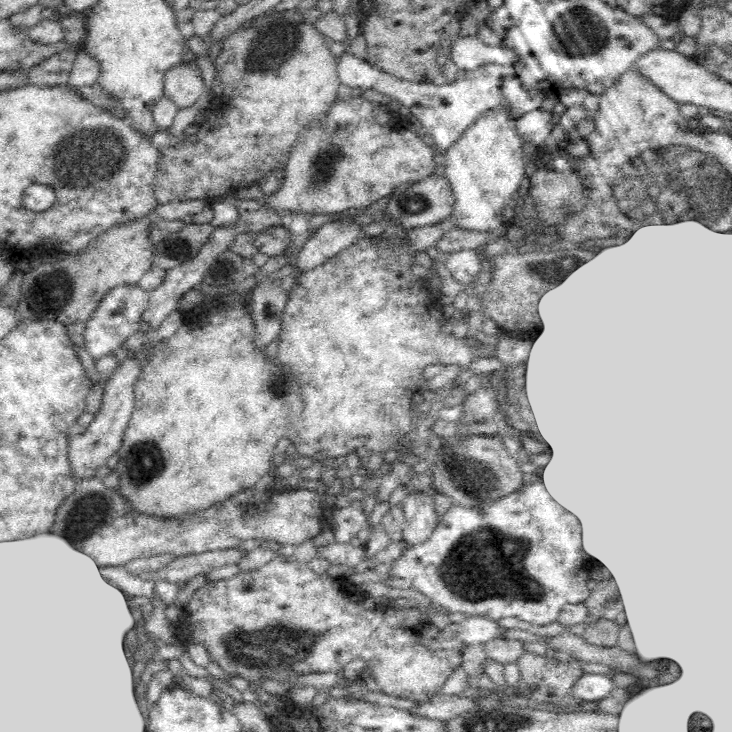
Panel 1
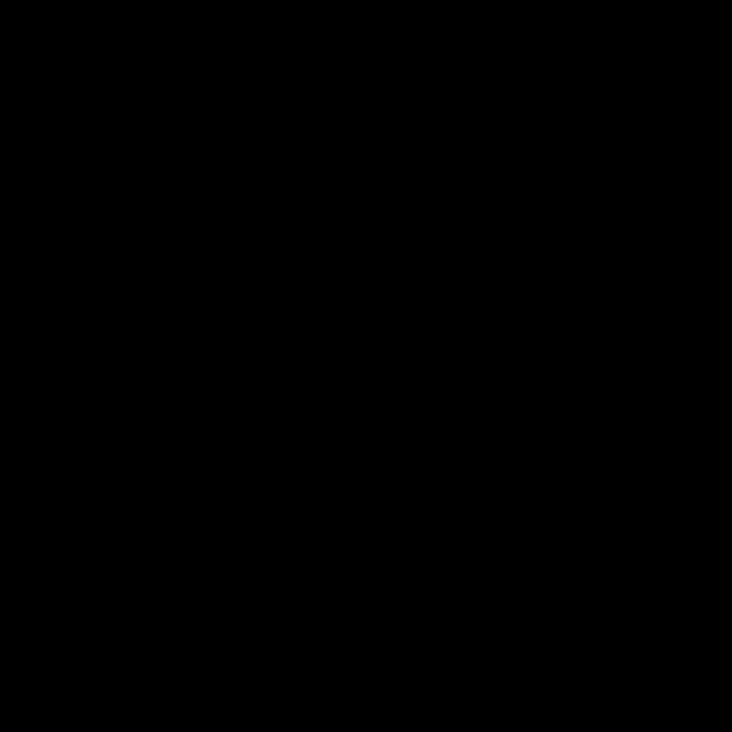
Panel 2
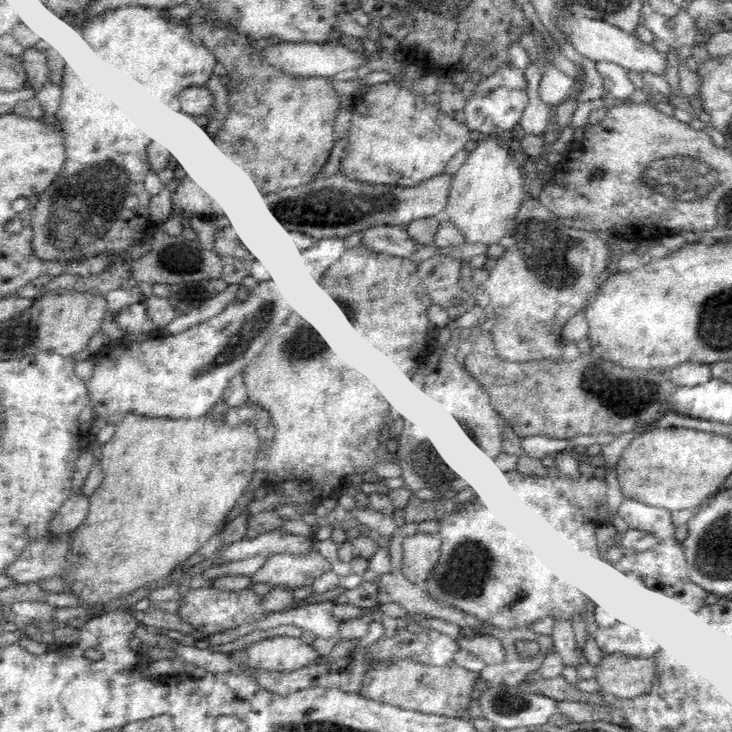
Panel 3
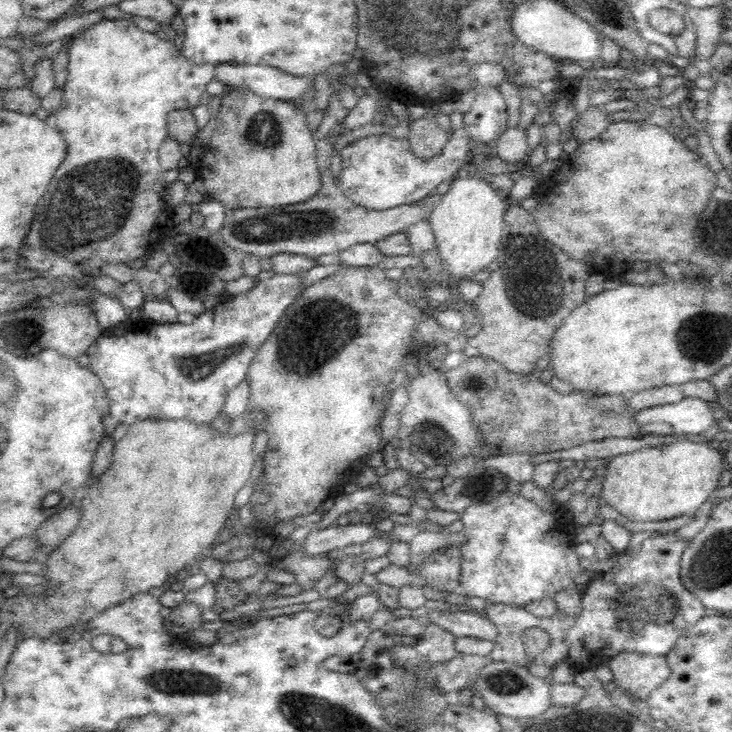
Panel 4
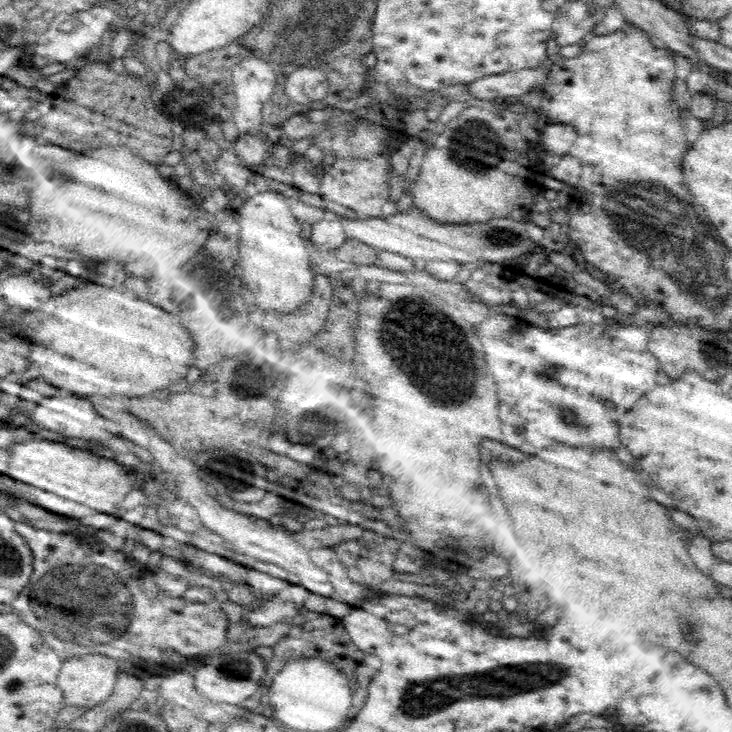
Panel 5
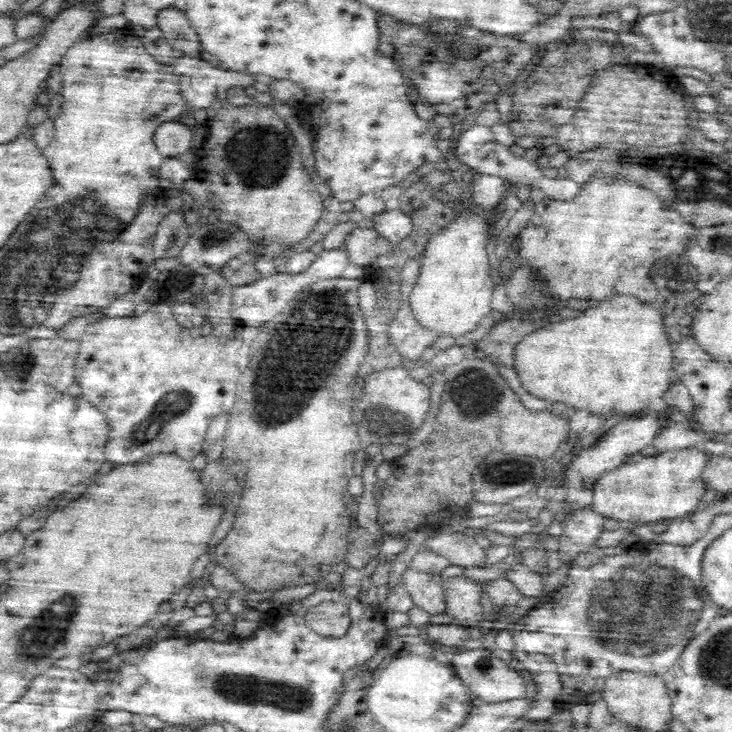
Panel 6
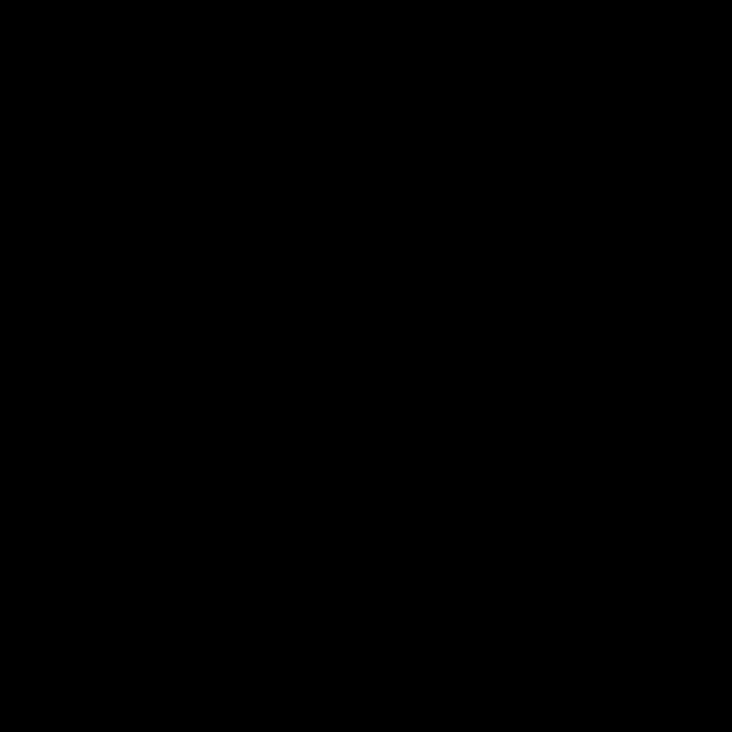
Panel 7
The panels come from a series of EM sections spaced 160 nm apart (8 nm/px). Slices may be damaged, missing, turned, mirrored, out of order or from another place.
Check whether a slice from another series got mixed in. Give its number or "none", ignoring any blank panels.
none

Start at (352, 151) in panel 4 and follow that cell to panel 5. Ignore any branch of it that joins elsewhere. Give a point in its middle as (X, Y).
(356, 191)

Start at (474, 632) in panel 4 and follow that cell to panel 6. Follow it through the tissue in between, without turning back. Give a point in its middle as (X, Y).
(426, 587)

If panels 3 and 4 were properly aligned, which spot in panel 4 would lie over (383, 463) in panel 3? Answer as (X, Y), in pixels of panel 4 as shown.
(393, 452)

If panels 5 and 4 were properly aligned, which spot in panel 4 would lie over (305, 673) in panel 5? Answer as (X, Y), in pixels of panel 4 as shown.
(420, 678)

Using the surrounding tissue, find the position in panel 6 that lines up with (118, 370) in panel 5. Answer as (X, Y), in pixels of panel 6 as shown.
(607, 375)

